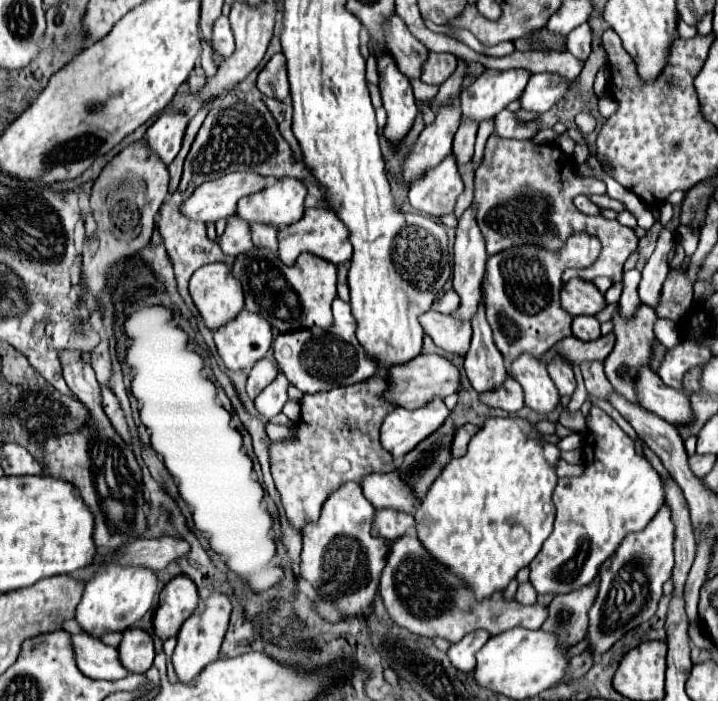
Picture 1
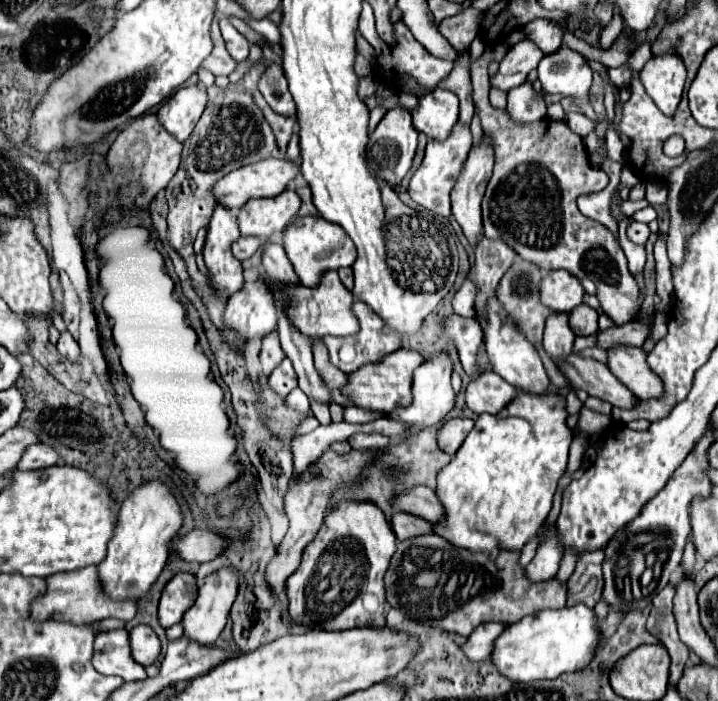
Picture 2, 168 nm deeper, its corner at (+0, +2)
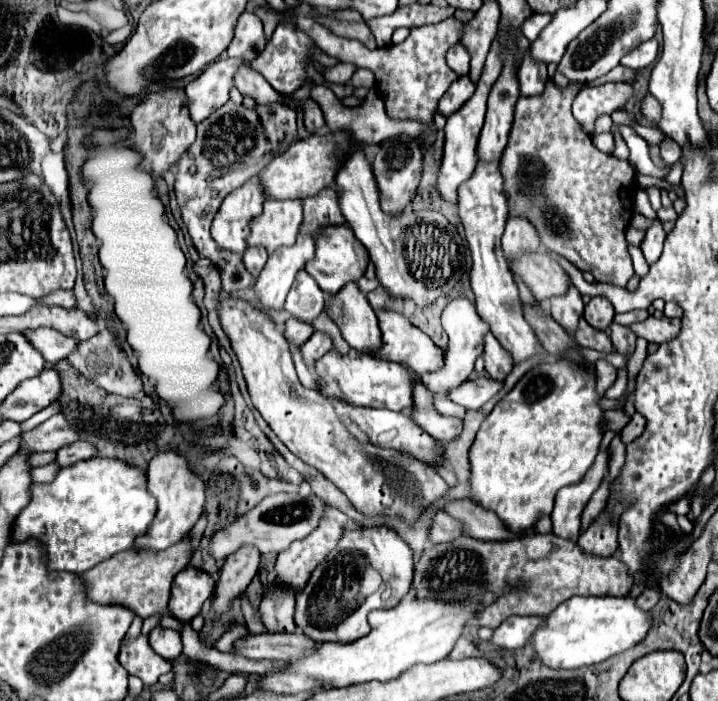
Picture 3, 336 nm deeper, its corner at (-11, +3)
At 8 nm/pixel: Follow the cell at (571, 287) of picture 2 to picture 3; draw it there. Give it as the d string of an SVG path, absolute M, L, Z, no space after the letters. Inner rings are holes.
M545 250L531 252L531 256L515 260L515 264L509 264L509 268L529 286L535 300L539 302L567 292L569 286L567 272Z

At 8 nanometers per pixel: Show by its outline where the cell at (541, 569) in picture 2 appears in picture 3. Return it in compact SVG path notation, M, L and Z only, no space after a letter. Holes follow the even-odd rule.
M609 448L601 450L597 454L597 460L591 466L591 472L587 472L579 484L561 488L557 492L555 508L551 512L555 536L571 538L571 540L579 538L583 508L589 502L589 498L593 496L593 492L601 486L607 472L609 472Z

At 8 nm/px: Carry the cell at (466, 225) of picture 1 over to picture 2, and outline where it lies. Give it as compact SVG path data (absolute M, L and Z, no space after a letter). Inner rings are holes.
M482 139L480 147L470 151L464 163L464 171L452 191L452 215L460 223L470 247L476 247L482 237L480 201L492 175L492 157L490 143Z

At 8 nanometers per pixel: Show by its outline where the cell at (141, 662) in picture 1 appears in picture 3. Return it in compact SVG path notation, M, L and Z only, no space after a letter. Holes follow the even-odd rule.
M155 626L149 634L149 644L165 660L175 660L181 654L181 634L177 630Z

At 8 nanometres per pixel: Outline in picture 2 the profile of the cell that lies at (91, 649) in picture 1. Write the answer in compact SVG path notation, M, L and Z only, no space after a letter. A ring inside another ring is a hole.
M104 631L96 635L92 665L102 675L118 675L124 681L146 679L146 671L130 655L128 631Z

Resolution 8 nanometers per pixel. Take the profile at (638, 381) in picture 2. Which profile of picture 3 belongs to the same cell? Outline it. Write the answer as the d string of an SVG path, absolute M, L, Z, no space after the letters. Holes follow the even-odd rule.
M611 322L611 340L613 340L613 346L617 352L621 354L633 354L635 350L635 334L631 332L629 326L621 326L617 322Z

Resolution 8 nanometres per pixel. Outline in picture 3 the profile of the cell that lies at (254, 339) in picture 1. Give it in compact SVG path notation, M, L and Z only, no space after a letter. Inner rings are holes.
M305 232L297 236L297 242L293 246L275 250L269 256L263 272L259 274L259 280L255 282L259 306L263 310L281 310L285 304L285 296L295 280L295 274L313 258L315 238Z

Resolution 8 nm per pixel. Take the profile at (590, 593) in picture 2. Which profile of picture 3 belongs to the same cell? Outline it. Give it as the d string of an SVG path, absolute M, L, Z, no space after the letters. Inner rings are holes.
M601 512L577 542L587 554L613 556L617 550L617 524L611 524L611 520Z

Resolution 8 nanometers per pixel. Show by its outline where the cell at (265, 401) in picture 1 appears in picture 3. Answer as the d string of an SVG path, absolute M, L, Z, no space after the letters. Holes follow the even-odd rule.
M315 332L315 334L301 346L301 354L303 354L305 364L307 364L309 368L313 368L315 360L317 360L319 356L323 356L327 350L331 350L331 346L333 346L333 340L331 340L329 334L325 334L325 332Z

